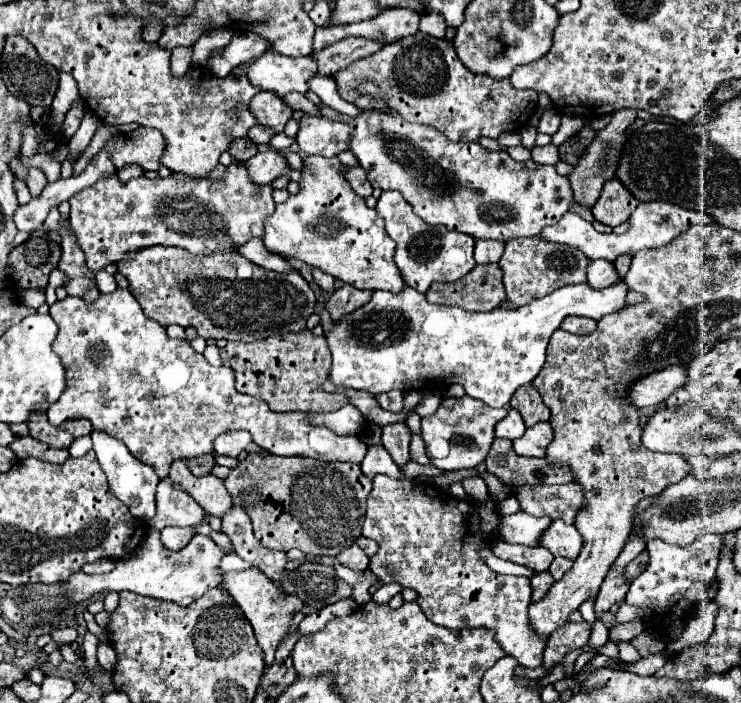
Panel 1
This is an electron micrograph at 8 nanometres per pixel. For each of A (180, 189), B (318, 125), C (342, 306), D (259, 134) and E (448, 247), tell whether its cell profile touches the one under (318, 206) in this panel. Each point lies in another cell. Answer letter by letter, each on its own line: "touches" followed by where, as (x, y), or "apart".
A: touches (265, 218)
B: touches (320, 155)
C: touches (356, 286)
D: apart
E: touches (395, 247)

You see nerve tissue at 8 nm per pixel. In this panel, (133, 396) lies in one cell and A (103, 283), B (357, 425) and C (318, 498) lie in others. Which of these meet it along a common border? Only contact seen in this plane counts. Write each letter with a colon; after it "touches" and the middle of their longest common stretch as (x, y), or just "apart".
A: touches (110, 292)
B: touches (328, 428)
C: touches (314, 458)

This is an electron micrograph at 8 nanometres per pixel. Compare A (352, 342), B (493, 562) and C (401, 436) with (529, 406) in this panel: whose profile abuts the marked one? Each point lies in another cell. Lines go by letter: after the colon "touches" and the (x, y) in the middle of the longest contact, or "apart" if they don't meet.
A: touches (515, 391)
B: apart
C: apart

